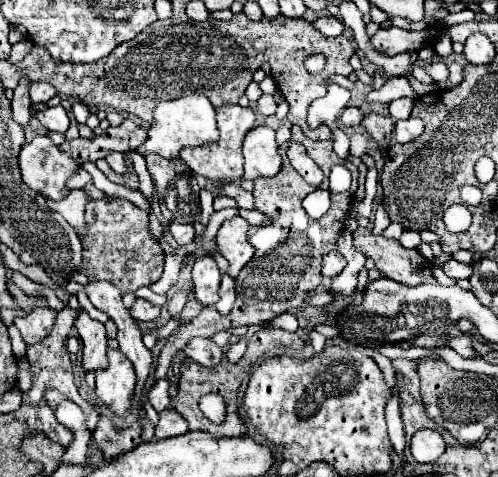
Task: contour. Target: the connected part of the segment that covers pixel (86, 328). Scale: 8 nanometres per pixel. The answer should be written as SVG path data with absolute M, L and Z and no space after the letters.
M79 309L75 327L83 341L83 369L97 371L107 367L107 335L105 325L93 321L85 309Z

